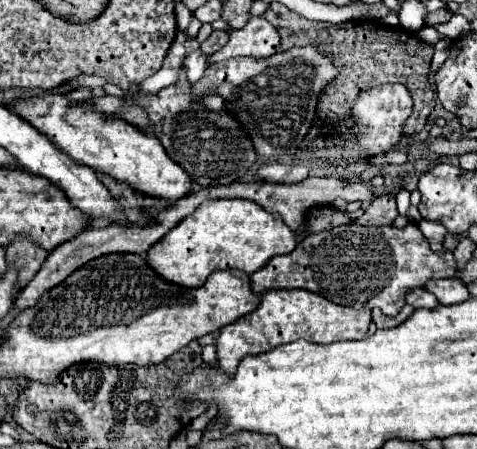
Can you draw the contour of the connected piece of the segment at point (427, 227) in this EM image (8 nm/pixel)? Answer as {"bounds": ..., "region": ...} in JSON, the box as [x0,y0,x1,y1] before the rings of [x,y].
{"bounds":[418,219,446,251],"region":[[[424,219],[418,223],[418,227],[420,227],[420,231],[424,233],[424,237],[428,239],[430,249],[432,249],[432,251],[442,251],[442,239],[444,239],[444,235],[446,235],[446,229],[444,229],[440,223],[424,221]]]}

